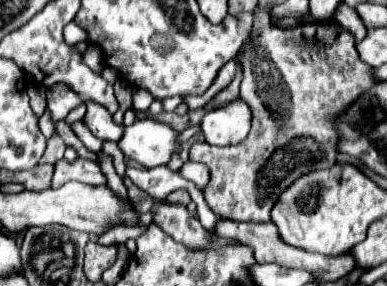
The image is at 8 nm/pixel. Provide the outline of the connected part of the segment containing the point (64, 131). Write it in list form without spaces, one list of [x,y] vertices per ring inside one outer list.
[[[64,120],[55,125],[55,130],[67,146],[71,146],[75,149],[78,156],[97,162],[97,155],[94,152],[89,151],[84,146],[81,140],[76,136],[71,127],[67,125]]]

